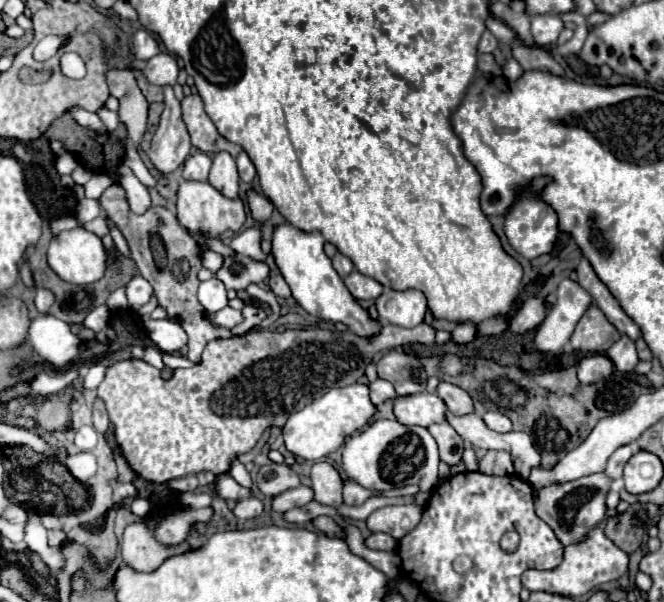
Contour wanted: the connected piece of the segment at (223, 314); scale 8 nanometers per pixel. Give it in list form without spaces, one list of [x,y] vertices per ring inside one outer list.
[[[225,306],[223,310],[211,314],[211,318],[213,318],[213,322],[215,322],[217,326],[223,326],[223,328],[233,328],[235,324],[239,324],[239,322],[243,320],[241,312],[235,310],[235,308],[231,308],[231,306]]]

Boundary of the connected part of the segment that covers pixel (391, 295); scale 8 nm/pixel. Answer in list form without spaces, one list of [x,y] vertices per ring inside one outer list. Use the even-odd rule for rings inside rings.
[[[385,288],[385,292],[375,300],[375,306],[383,322],[413,328],[423,322],[423,316],[427,312],[427,298],[421,290],[397,292]]]

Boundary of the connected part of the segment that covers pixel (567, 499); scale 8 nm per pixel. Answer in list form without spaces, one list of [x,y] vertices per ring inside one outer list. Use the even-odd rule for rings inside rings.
[[[603,472],[583,476],[565,484],[551,484],[535,492],[535,512],[543,522],[547,522],[553,528],[561,544],[567,546],[583,540],[585,534],[605,518],[605,494],[609,492],[609,488],[611,482]]]

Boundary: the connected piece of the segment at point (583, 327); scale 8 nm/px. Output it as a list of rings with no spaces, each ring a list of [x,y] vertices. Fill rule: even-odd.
[[[591,306],[571,336],[571,348],[577,352],[605,354],[619,338],[621,334],[613,328],[613,324],[609,324],[609,320],[605,320],[605,314],[597,306]]]

